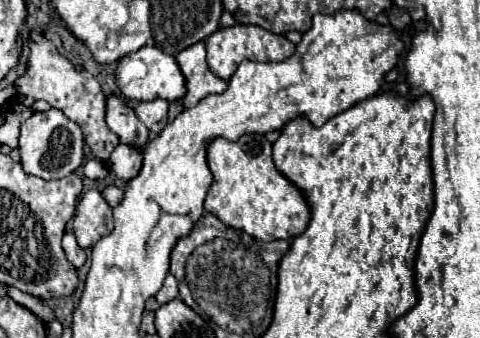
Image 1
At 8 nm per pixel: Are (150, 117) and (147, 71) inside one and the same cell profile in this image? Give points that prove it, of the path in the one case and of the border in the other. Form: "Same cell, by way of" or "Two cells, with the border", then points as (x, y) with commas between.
Two cells, with the border (140, 102), (154, 101), (155, 99), (165, 99), (165, 101), (169, 102)

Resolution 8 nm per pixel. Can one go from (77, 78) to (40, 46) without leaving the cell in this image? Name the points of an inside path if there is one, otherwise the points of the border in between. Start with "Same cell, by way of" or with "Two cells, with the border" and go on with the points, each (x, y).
Same cell, by way of (58, 63)

